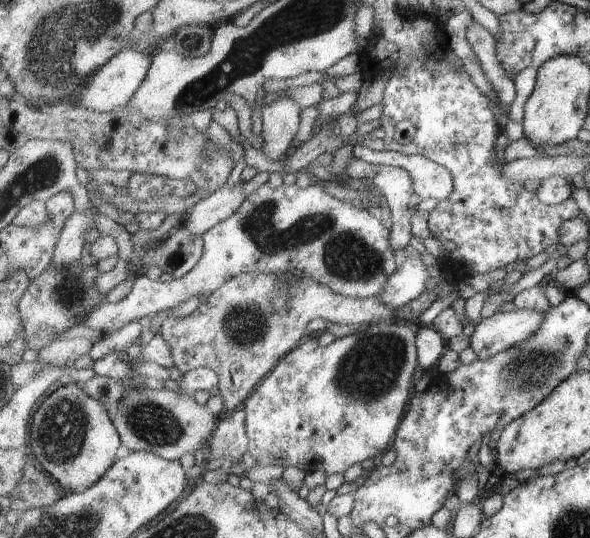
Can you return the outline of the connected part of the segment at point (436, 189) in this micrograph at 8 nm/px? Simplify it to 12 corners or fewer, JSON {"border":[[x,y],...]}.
{"border":[[353,144],[354,157],[405,169],[415,193],[441,201],[455,190],[453,173],[420,154],[379,152]]}

